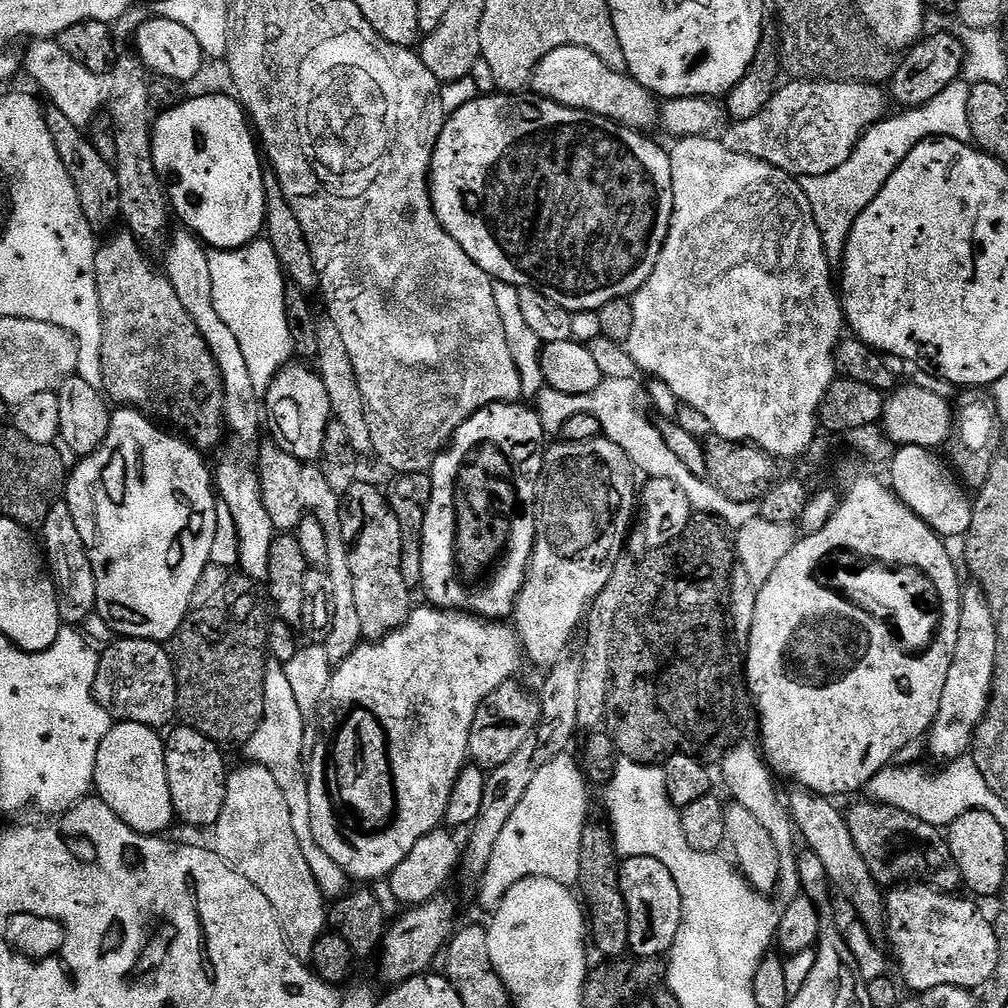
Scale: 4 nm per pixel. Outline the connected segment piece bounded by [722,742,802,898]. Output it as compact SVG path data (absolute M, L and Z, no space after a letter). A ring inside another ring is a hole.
M741 742L735 748L731 748L724 755L722 767L728 772L740 772L740 796L739 803L746 805L755 811L760 817L762 826L766 826L766 830L770 830L770 834L774 838L774 846L778 846L778 858L780 859L780 882L778 885L779 891L783 891L788 898L799 897L802 889L800 887L800 875L796 869L798 853L796 853L797 841L794 839L794 825L791 816L787 811L780 812L776 807L781 807L782 796L776 793L777 781L774 779L774 773L768 767L765 757L762 755L761 749L756 748L749 742ZM792 836L793 840L792 841ZM796 843L796 844L795 844Z

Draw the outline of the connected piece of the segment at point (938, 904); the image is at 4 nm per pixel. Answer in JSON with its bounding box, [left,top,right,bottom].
[886,882,998,994]

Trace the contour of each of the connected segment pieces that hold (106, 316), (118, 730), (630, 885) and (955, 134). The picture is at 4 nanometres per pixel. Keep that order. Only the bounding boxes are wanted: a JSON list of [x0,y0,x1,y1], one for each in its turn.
[[96,230,225,450],[95,721,175,835],[620,857,682,958],[799,79,972,262]]

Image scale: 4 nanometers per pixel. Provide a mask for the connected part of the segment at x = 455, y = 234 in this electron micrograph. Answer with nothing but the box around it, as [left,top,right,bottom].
[430,94,674,314]

